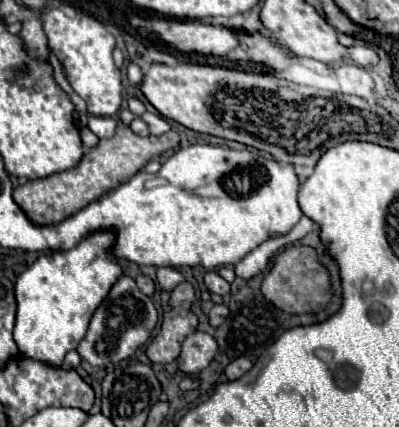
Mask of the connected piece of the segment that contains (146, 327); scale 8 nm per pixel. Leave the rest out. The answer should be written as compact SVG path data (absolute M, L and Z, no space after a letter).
M121 276L113 288L109 290L107 300L101 304L101 308L95 310L89 330L85 338L79 342L77 352L81 358L85 358L91 366L107 366L107 364L117 364L125 358L129 358L141 344L149 340L153 334L153 328L157 324L157 310L151 302L149 296L145 296L133 278Z

